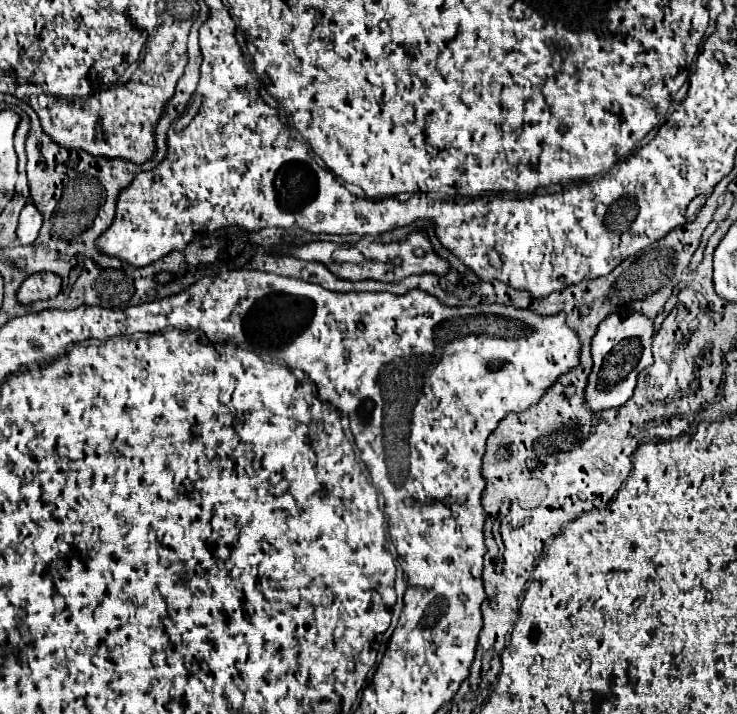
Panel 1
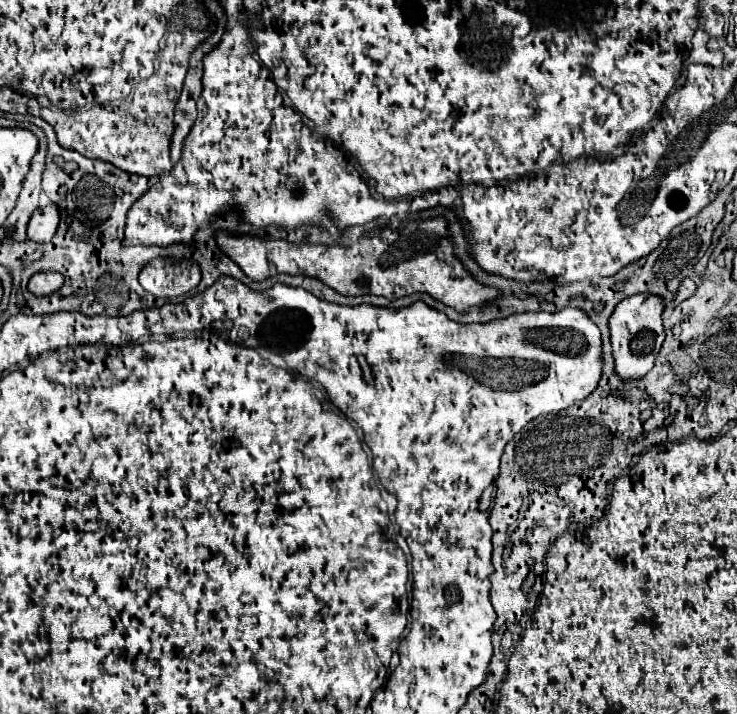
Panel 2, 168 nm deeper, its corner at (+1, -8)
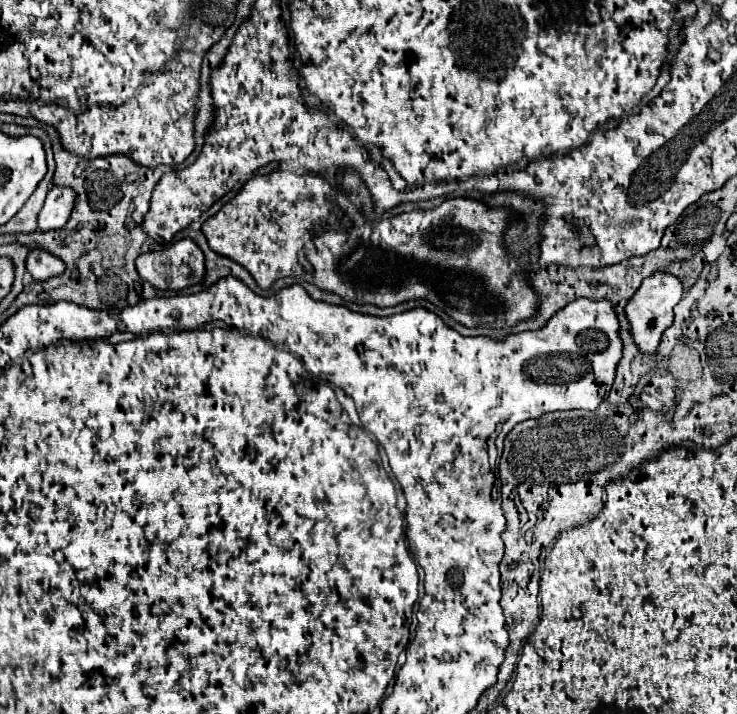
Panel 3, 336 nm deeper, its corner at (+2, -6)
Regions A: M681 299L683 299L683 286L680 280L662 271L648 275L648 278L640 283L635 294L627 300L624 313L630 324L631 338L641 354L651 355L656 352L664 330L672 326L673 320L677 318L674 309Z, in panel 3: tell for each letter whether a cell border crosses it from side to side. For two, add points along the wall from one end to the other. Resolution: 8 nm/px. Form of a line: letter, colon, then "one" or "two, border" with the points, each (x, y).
A: one

